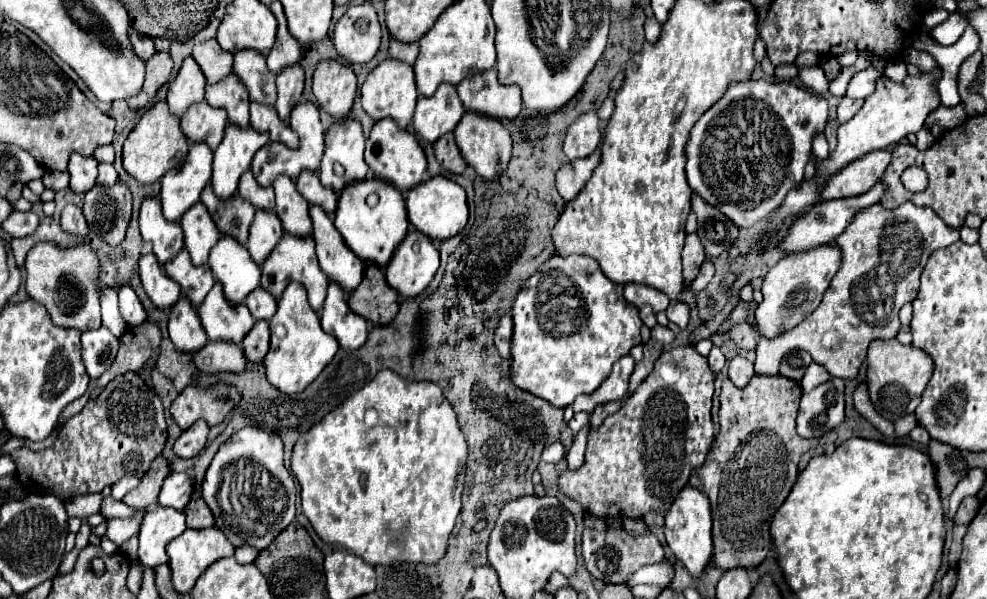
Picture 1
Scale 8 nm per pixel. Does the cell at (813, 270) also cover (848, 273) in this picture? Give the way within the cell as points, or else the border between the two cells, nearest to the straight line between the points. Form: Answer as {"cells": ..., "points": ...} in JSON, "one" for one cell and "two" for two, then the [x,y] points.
{"cells":"two","points":[[771,338],[791,330],[791,328],[800,324],[819,307],[831,280],[835,277],[843,263],[841,247],[838,243],[834,243]]}

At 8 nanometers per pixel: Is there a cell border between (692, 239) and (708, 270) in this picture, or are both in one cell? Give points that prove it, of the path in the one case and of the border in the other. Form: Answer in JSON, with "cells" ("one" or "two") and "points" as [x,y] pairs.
{"cells":"two","points":[[690,287],[697,279],[701,264],[706,260],[706,257]]}

